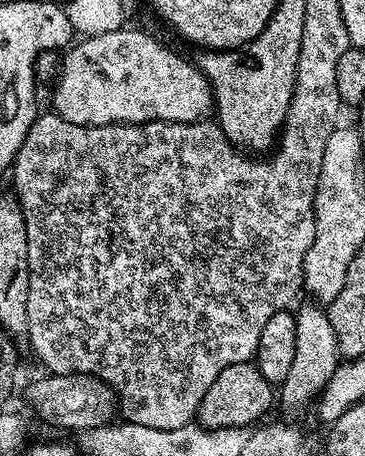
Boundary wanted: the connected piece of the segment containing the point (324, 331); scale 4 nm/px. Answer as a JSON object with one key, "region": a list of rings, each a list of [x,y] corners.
{"region":[[[299,303],[294,312],[296,351],[292,357],[292,367],[288,370],[288,378],[284,378],[280,385],[281,403],[283,400],[290,408],[302,408],[305,404],[313,405],[324,390],[324,386],[328,386],[332,374],[340,363],[338,343],[332,330],[329,311],[317,303],[309,303]]]}

